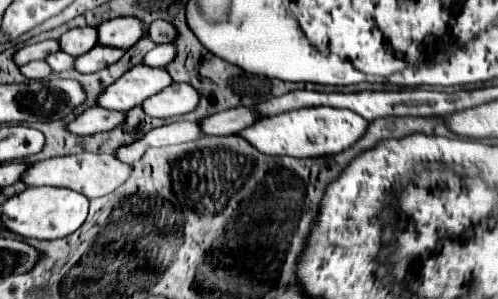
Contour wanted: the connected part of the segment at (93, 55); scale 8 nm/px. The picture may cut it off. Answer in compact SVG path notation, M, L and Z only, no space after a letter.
M97 44L89 52L75 58L75 70L81 74L93 74L101 68L115 64L123 54L125 54L125 50L121 50L121 48L109 48L109 46Z

